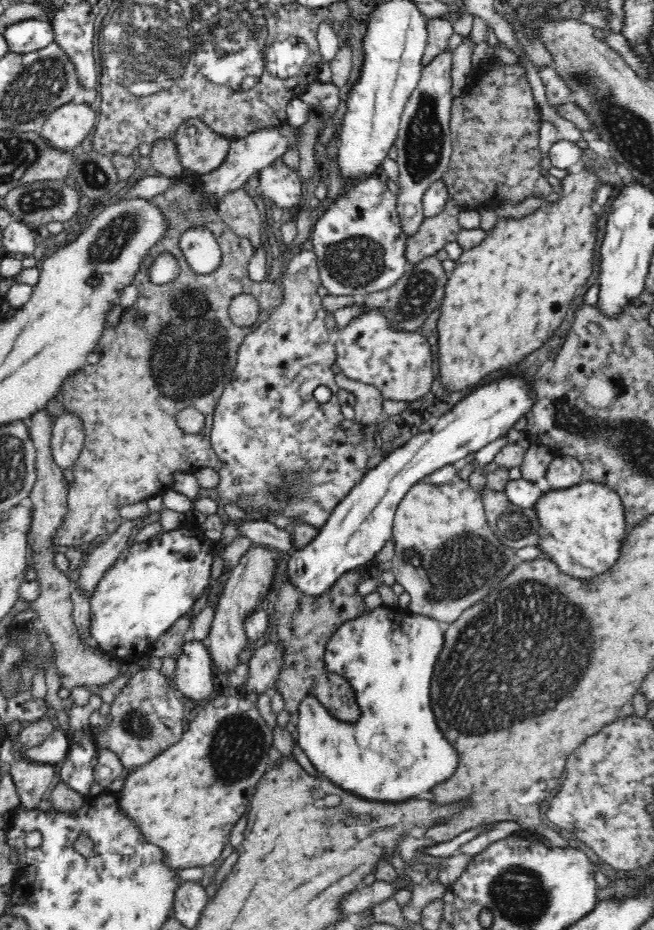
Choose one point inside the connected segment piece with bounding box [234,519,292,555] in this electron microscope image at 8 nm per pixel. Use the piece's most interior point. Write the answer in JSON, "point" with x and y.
{"point":[260,532]}

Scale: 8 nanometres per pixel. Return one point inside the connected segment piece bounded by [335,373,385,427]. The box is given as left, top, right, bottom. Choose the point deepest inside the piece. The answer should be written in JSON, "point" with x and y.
{"point":[367,408]}

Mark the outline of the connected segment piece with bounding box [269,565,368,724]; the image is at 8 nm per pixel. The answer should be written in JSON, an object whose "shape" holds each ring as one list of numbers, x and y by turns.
{"shape":[[285,565,276,572,270,593,269,623,276,626,277,644,283,646,284,663,273,688,282,696,285,710,290,718,296,717,302,700,312,696,332,715,344,720,346,724,358,720,359,705,350,683,330,674,326,669,324,655,330,637,338,631,338,628,368,610,365,607,364,596,360,595,357,589,363,580,360,572,350,571,344,573,337,583,326,592,322,592,320,596,310,596,298,590,290,582]]}

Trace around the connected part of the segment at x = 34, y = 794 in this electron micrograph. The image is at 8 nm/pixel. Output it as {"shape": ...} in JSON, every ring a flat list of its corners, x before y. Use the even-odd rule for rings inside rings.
{"shape":[[17,757,8,772,14,780,20,806,25,809,36,808,40,800,49,798,52,790,52,780,56,770,50,764,36,763]]}

